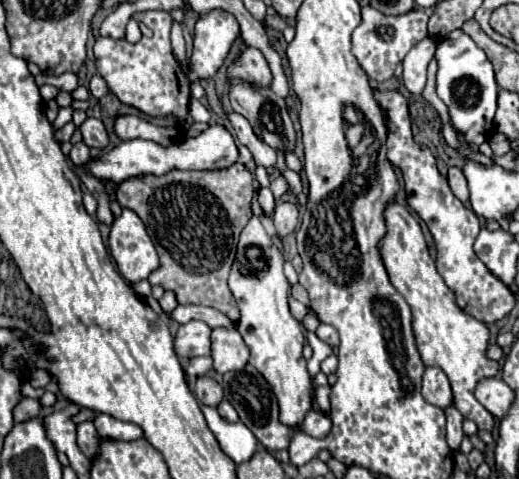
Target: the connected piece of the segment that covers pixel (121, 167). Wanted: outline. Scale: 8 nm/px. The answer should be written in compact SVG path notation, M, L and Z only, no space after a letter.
M211 125L201 135L187 137L171 145L159 145L155 141L145 141L145 139L123 141L107 155L83 165L83 169L95 175L97 179L109 179L109 181L121 183L137 175L165 175L173 169L183 169L183 171L185 169L227 169L237 161L237 157L239 157L239 151L231 133L223 125Z

